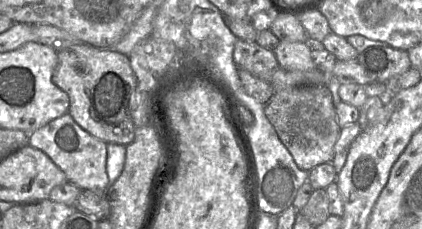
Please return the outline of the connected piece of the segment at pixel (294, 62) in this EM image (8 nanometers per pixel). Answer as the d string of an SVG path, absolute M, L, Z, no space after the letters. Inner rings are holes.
M280 41L274 53L279 66L286 70L306 71L316 68L309 42Z

